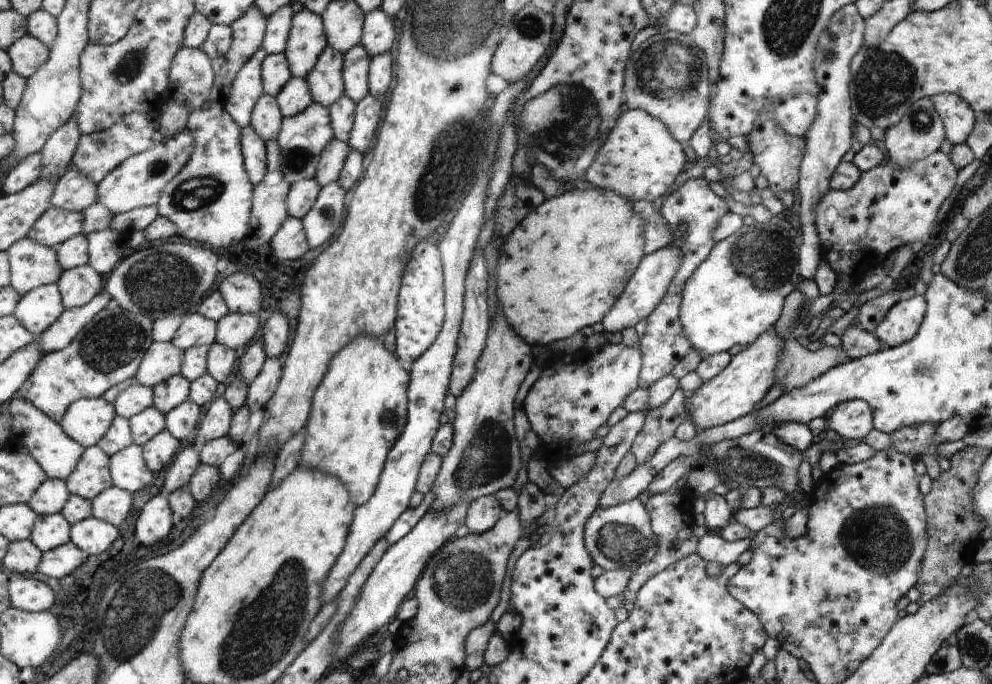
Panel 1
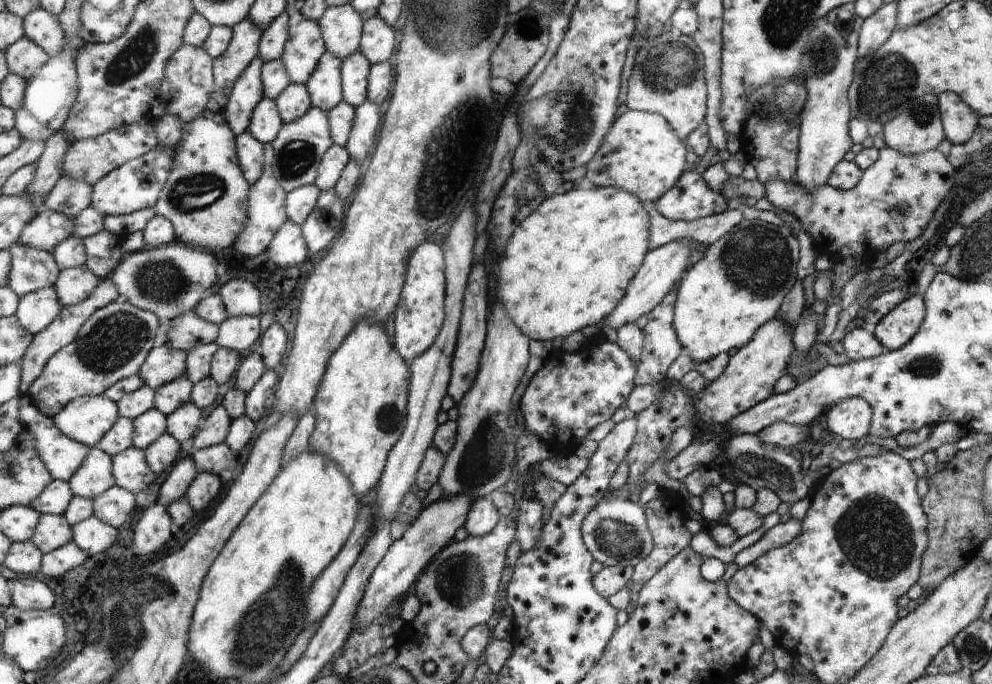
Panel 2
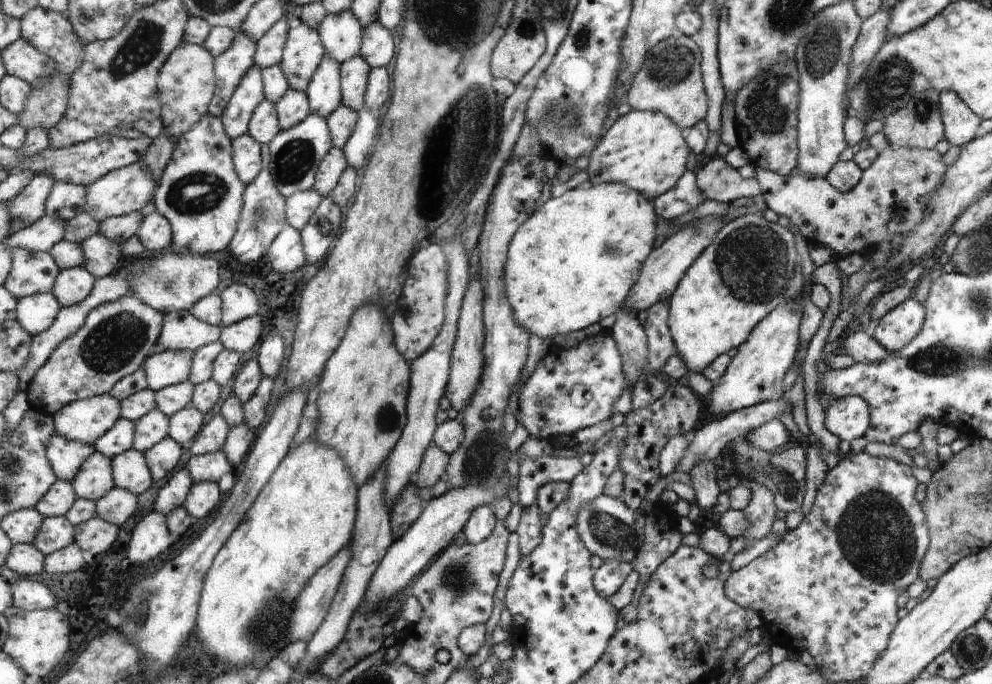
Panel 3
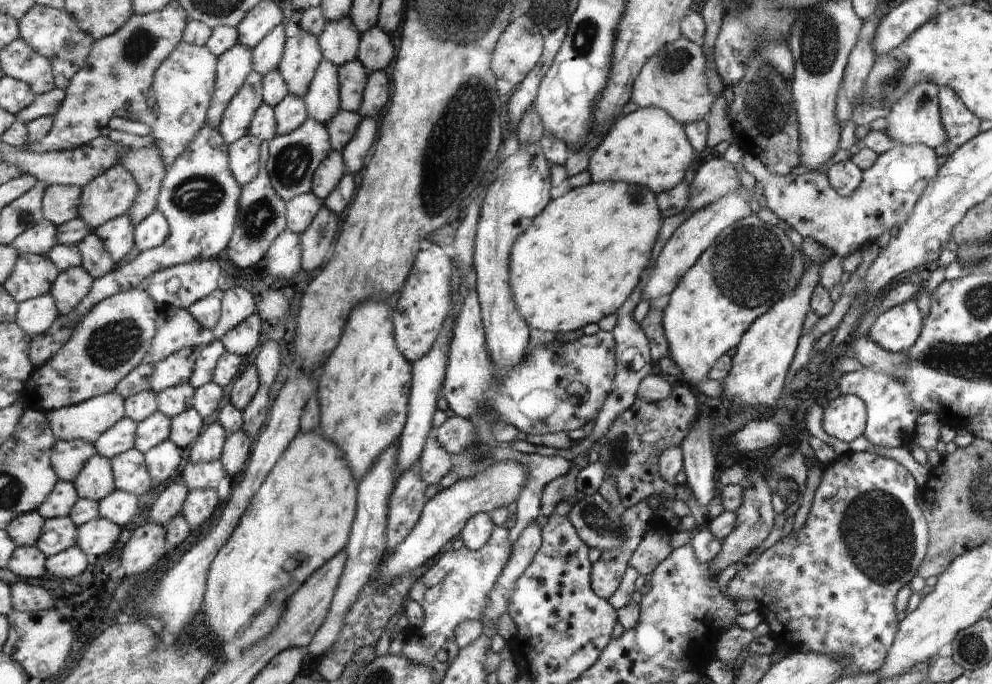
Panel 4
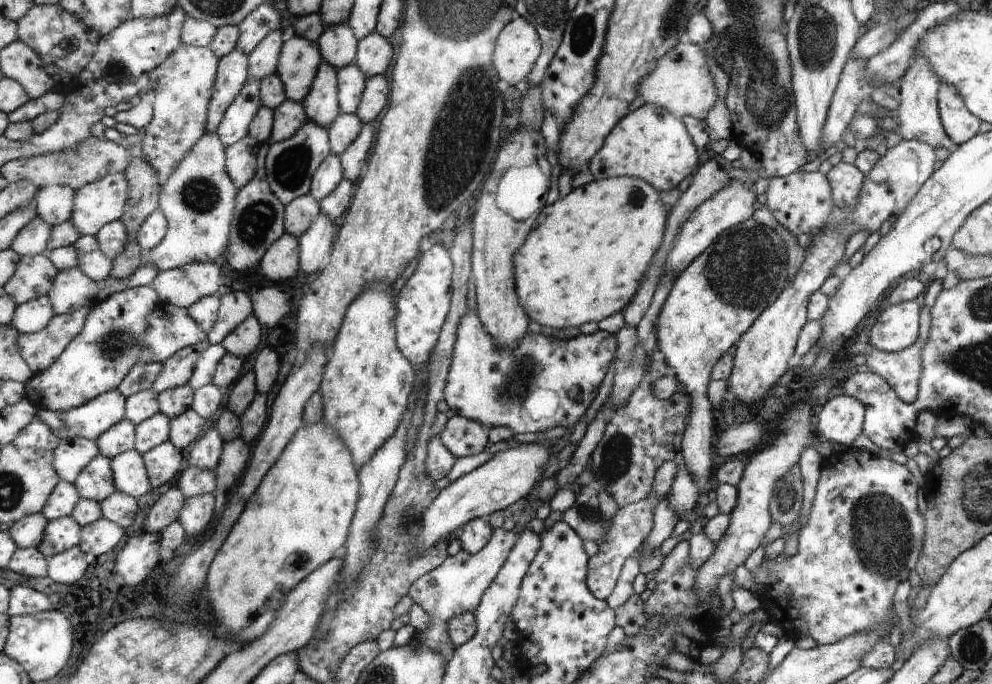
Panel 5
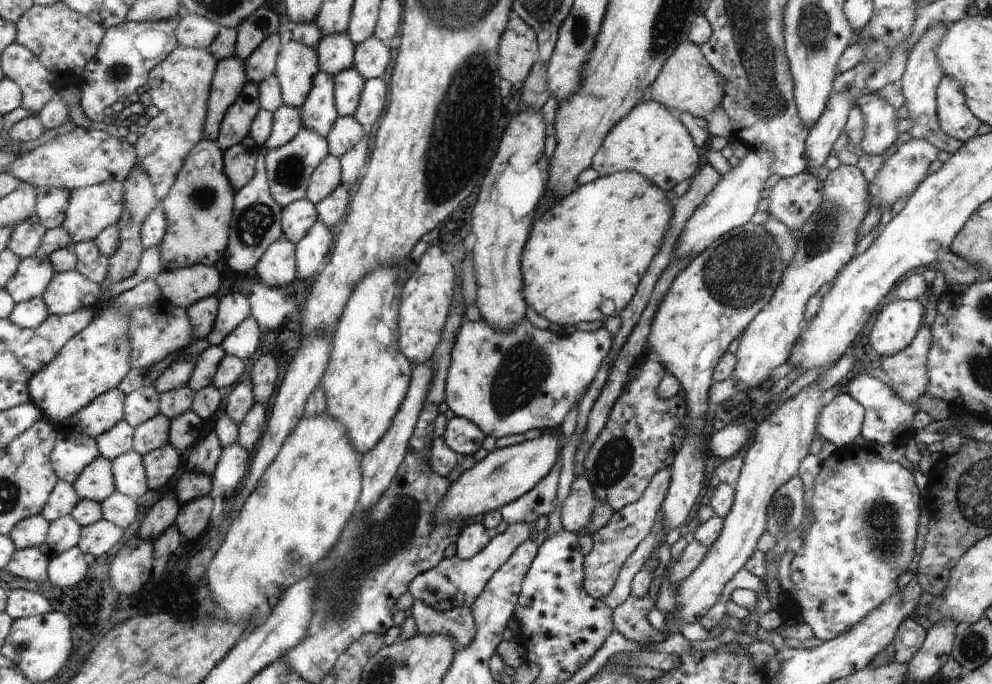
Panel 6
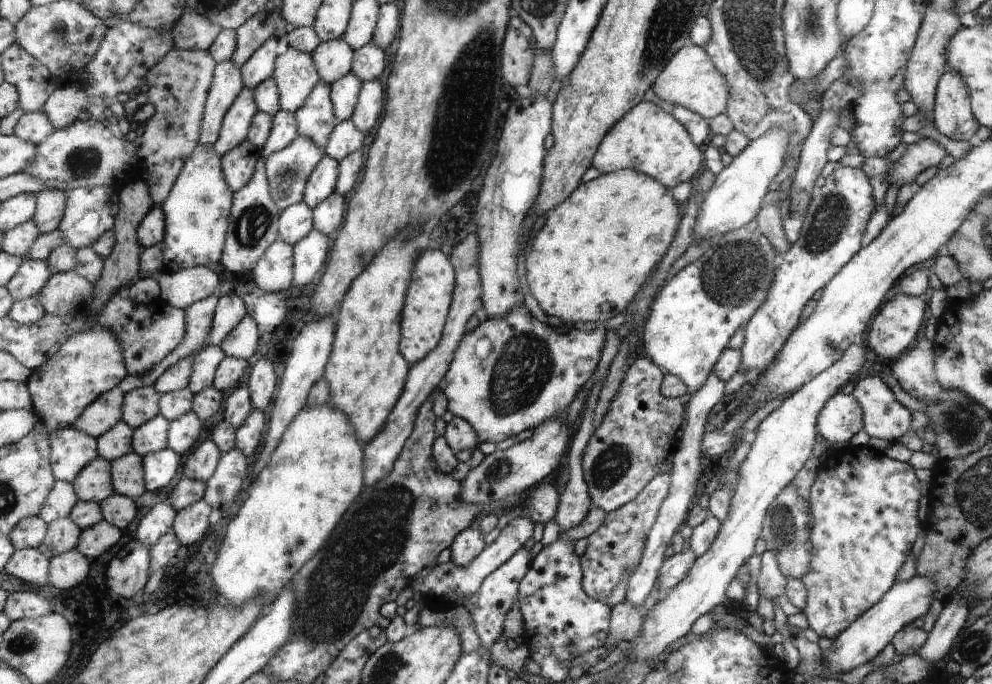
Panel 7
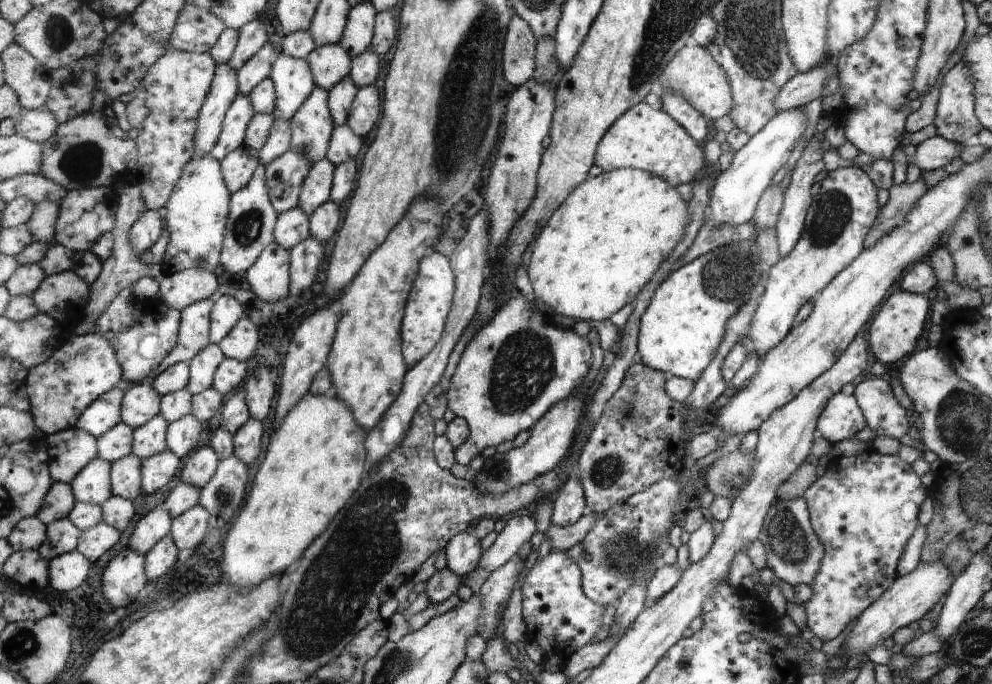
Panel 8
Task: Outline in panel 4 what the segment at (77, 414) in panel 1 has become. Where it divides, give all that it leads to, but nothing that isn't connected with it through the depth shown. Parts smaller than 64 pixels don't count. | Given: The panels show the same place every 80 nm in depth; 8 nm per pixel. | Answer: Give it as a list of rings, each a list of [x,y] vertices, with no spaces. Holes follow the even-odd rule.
[[[118,392],[49,413],[56,438],[96,443],[125,417],[125,400]]]

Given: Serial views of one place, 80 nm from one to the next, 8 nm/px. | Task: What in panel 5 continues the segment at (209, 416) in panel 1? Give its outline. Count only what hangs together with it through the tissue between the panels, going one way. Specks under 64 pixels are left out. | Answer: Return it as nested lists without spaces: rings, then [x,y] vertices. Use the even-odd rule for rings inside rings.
[[[217,427],[210,428],[209,433],[193,443],[190,448],[189,466],[208,468],[215,470],[221,463],[221,455],[224,453],[225,440]]]

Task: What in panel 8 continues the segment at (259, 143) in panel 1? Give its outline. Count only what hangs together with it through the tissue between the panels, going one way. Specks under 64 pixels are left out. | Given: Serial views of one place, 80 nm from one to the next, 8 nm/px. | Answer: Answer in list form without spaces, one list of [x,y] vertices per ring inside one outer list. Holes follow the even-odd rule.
[[[240,144],[239,148],[230,152],[221,161],[222,175],[225,178],[226,187],[230,188],[230,194],[245,189],[252,181],[259,165],[259,152],[246,144]]]

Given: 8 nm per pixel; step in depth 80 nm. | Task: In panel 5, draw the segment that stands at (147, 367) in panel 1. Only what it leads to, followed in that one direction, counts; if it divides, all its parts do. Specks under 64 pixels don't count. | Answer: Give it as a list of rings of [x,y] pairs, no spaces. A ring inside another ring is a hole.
[[[206,342],[187,347],[175,353],[173,357],[162,363],[162,370],[153,380],[152,389],[158,394],[165,393],[166,390],[181,388],[189,385],[196,369],[198,358],[200,358]]]

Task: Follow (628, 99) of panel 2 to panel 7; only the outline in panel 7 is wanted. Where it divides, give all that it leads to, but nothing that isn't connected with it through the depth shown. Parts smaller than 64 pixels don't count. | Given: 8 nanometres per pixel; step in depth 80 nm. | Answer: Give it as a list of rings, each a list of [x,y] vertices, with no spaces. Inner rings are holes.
[[[693,44],[677,52],[669,61],[657,79],[654,93],[657,99],[667,101],[672,105],[684,106],[707,120],[726,113],[730,98],[729,86],[725,83],[725,76],[713,66],[705,48]]]

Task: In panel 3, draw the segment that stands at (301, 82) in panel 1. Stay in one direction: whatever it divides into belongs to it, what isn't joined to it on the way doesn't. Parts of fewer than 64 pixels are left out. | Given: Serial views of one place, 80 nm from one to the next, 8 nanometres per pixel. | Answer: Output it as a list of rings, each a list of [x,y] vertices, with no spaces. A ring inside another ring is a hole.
[[[289,89],[280,101],[275,102],[275,106],[282,131],[300,125],[312,112],[307,94],[292,89]]]

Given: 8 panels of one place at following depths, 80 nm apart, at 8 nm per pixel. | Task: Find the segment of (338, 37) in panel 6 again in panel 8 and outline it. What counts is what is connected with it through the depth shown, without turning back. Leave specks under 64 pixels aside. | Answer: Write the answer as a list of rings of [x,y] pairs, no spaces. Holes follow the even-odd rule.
[[[324,44],[316,46],[308,56],[307,62],[313,71],[314,82],[317,86],[330,91],[346,76],[349,76],[353,65],[352,56],[339,44]]]

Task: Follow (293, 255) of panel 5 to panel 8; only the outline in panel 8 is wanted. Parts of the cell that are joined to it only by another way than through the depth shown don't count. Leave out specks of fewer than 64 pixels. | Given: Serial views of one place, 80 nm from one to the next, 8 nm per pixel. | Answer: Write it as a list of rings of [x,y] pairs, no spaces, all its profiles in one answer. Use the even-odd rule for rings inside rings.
[[[277,241],[262,258],[258,258],[258,266],[244,274],[250,290],[262,298],[264,302],[278,302],[290,292],[290,251],[280,246]]]

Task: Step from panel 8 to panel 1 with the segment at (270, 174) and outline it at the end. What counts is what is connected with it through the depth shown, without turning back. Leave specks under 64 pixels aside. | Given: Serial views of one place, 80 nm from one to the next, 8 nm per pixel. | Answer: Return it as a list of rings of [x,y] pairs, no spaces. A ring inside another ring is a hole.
[[[320,103],[310,104],[304,113],[293,117],[284,117],[281,122],[281,132],[278,133],[276,141],[280,144],[282,172],[290,186],[298,181],[316,178],[317,169],[320,167],[321,154],[334,138],[329,109]]]

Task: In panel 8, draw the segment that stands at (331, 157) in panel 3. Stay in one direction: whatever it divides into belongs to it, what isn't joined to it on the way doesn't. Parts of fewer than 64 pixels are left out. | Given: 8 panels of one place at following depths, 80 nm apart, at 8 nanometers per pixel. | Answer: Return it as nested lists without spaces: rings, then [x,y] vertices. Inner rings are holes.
[[[327,157],[313,164],[309,176],[301,190],[301,201],[298,207],[310,217],[330,199],[333,193],[333,180],[336,168]]]

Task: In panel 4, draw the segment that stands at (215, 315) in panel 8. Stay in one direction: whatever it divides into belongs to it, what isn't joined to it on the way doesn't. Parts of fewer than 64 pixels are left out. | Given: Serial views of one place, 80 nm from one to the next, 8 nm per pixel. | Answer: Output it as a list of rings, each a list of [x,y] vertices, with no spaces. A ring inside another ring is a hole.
[[[234,286],[221,294],[221,318],[218,325],[213,329],[214,341],[222,341],[222,336],[239,326],[243,321],[250,318],[250,314],[256,312],[254,296],[240,288]]]

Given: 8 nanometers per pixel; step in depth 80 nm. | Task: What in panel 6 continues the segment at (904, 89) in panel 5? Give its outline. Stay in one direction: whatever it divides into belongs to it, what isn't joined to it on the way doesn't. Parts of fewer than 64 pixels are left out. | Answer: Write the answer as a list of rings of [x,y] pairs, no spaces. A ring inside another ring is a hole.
[[[936,24],[936,26],[930,26],[920,38],[918,42],[914,44],[911,52],[908,54],[908,60],[906,62],[905,72],[901,79],[902,95],[905,98],[904,106],[908,110],[908,120],[912,122],[912,128],[910,128],[910,135],[912,139],[921,139],[926,142],[930,142],[938,151],[946,151],[950,154],[961,150],[962,142],[950,138],[942,131],[940,120],[937,116],[937,90],[940,88],[942,78],[945,77],[945,72],[936,58],[936,48],[940,46],[944,34],[946,34],[946,28],[948,25]]]

